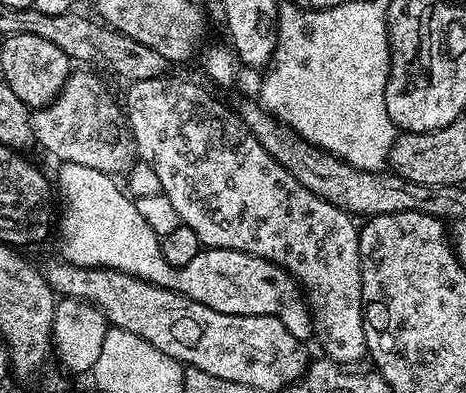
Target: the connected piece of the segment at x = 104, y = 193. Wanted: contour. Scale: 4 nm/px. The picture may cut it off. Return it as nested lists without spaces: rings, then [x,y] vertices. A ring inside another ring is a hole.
[[[62,162],[57,167],[56,200],[62,203],[62,217],[56,220],[57,255],[67,264],[120,270],[220,310],[220,314],[279,316],[295,338],[303,342],[311,339],[310,309],[298,285],[283,268],[247,252],[223,248],[206,248],[188,266],[172,266],[164,262],[159,233],[154,233],[138,209],[141,207],[123,191],[115,177],[92,170],[92,166],[80,166],[80,162]]]

